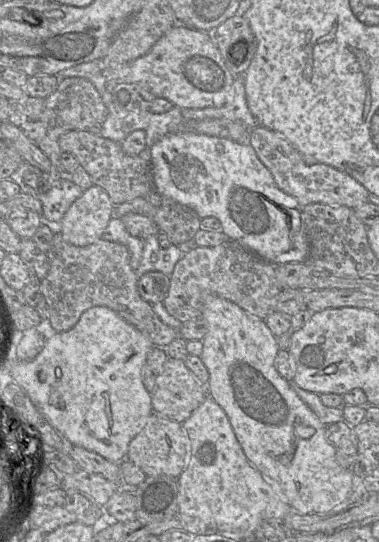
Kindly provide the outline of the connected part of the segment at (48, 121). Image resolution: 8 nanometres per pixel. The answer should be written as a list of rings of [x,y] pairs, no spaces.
[[[65,77],[60,79],[56,90],[44,98],[44,109],[36,120],[28,120],[20,128],[24,134],[36,144],[51,160],[51,176],[57,176],[61,148],[59,138],[62,134],[72,131],[85,131],[92,125],[104,122],[107,107],[95,86],[87,79],[80,77]]]

